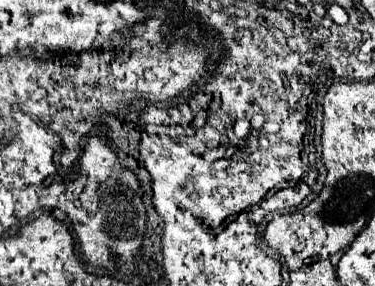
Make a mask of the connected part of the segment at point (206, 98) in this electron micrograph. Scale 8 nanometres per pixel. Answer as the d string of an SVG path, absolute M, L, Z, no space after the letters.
M195 92L192 93L191 99L188 102L192 113L197 113L199 110L208 110L212 102L212 94L210 92Z

